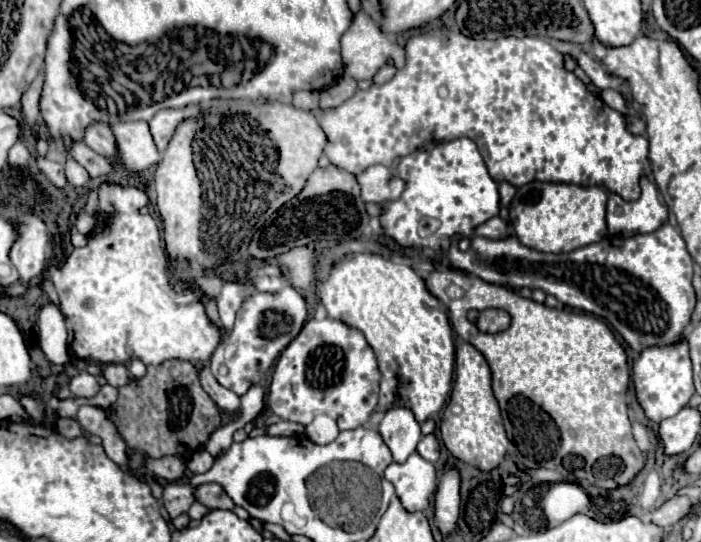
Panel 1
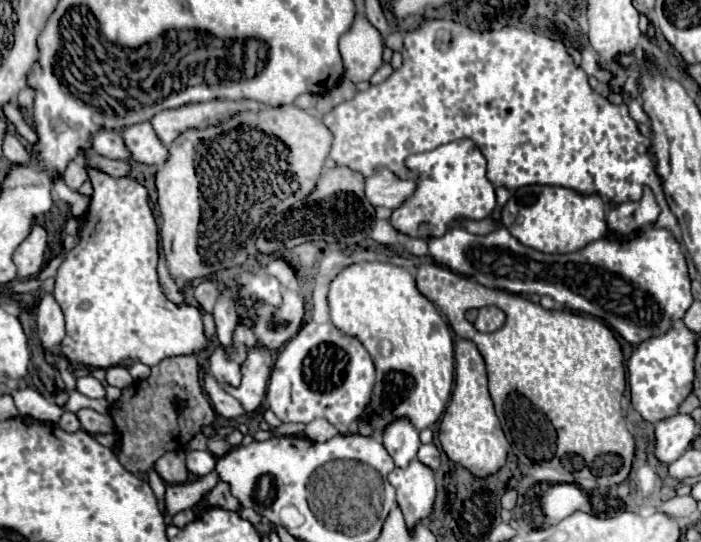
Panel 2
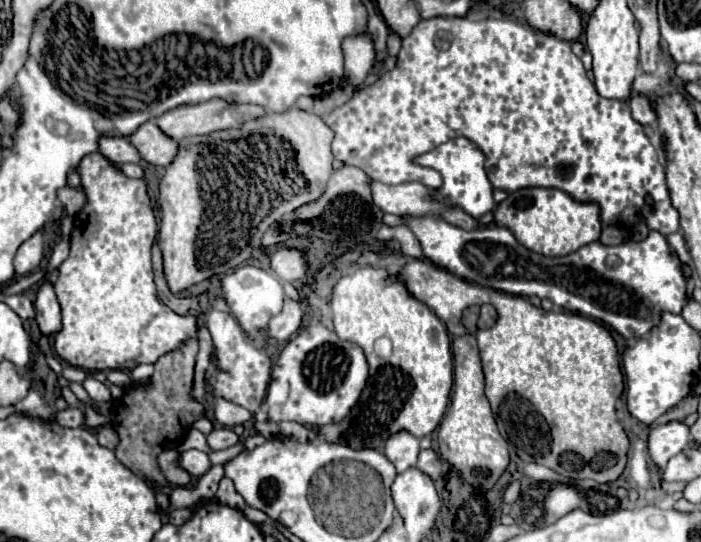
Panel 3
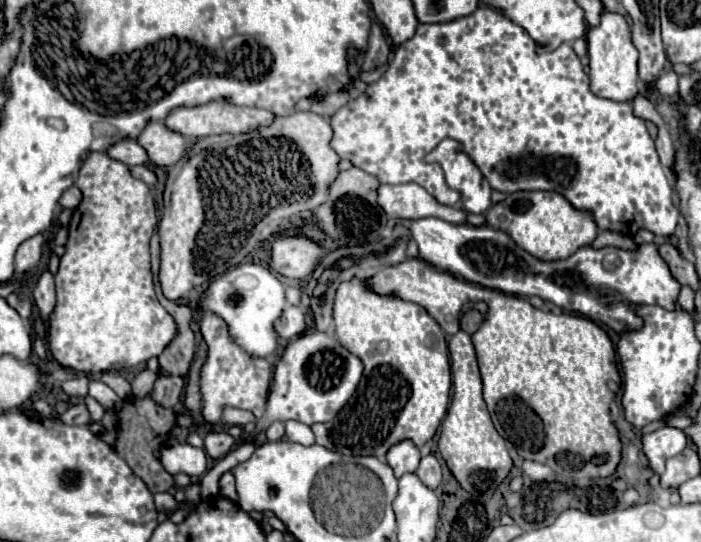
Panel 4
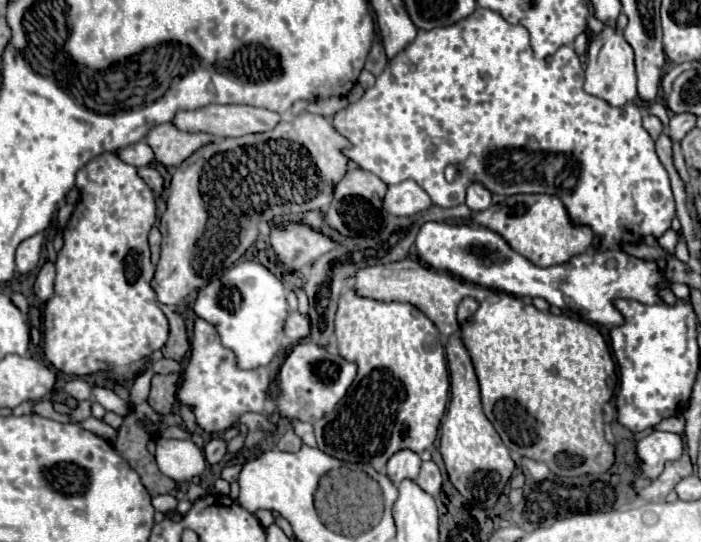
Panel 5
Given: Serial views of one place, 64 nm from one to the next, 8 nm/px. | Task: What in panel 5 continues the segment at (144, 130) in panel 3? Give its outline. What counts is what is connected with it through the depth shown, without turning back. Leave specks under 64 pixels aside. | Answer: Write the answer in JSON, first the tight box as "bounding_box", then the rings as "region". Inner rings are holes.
{"bounding_box":[144,124,212,166],"region":[[[158,124],[148,132],[144,142],[154,150],[156,160],[162,166],[178,166],[200,146],[212,142],[210,134],[188,134],[172,124]]]}

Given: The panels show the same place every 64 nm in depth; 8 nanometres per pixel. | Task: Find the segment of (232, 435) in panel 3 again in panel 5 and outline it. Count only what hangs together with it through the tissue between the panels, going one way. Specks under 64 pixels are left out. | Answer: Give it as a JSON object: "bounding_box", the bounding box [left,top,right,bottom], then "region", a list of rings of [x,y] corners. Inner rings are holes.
{"bounding_box":[204,436,228,464],"region":[[[222,436],[210,438],[210,440],[206,442],[206,446],[204,446],[204,456],[206,456],[206,460],[208,460],[210,464],[220,462],[222,458],[226,458],[226,454],[228,454],[228,442],[226,442]]]}

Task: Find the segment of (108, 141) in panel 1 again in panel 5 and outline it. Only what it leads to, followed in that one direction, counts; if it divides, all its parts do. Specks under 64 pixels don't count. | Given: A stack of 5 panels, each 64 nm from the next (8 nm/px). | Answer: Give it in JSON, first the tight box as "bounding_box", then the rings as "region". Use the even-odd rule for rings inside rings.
{"bounding_box":[116,142,154,168],"region":[[[136,142],[134,146],[122,148],[116,154],[120,156],[120,160],[124,160],[126,164],[132,164],[136,168],[148,166],[154,160],[154,154],[152,154],[152,150],[150,150],[150,146],[146,142]]]}

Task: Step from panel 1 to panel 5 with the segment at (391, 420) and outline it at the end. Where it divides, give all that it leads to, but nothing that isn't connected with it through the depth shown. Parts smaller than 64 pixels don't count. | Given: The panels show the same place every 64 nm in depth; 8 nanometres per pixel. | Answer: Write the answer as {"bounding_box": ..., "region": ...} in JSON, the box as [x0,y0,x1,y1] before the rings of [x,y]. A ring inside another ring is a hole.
{"bounding_box":[386,448,420,484],"region":[[[404,448],[404,452],[394,452],[386,464],[386,474],[392,478],[394,484],[400,484],[404,478],[412,478],[416,480],[418,472],[420,472],[420,456],[416,452],[408,452],[408,448]]]}

